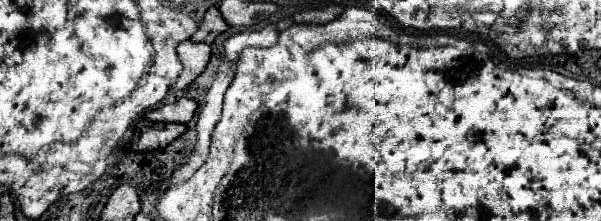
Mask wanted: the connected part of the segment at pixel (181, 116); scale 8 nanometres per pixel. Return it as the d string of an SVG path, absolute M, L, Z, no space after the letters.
M178 99L174 103L166 103L160 105L152 111L148 111L144 117L148 121L164 121L164 123L190 123L190 119L194 117L196 111L196 101L192 99Z

